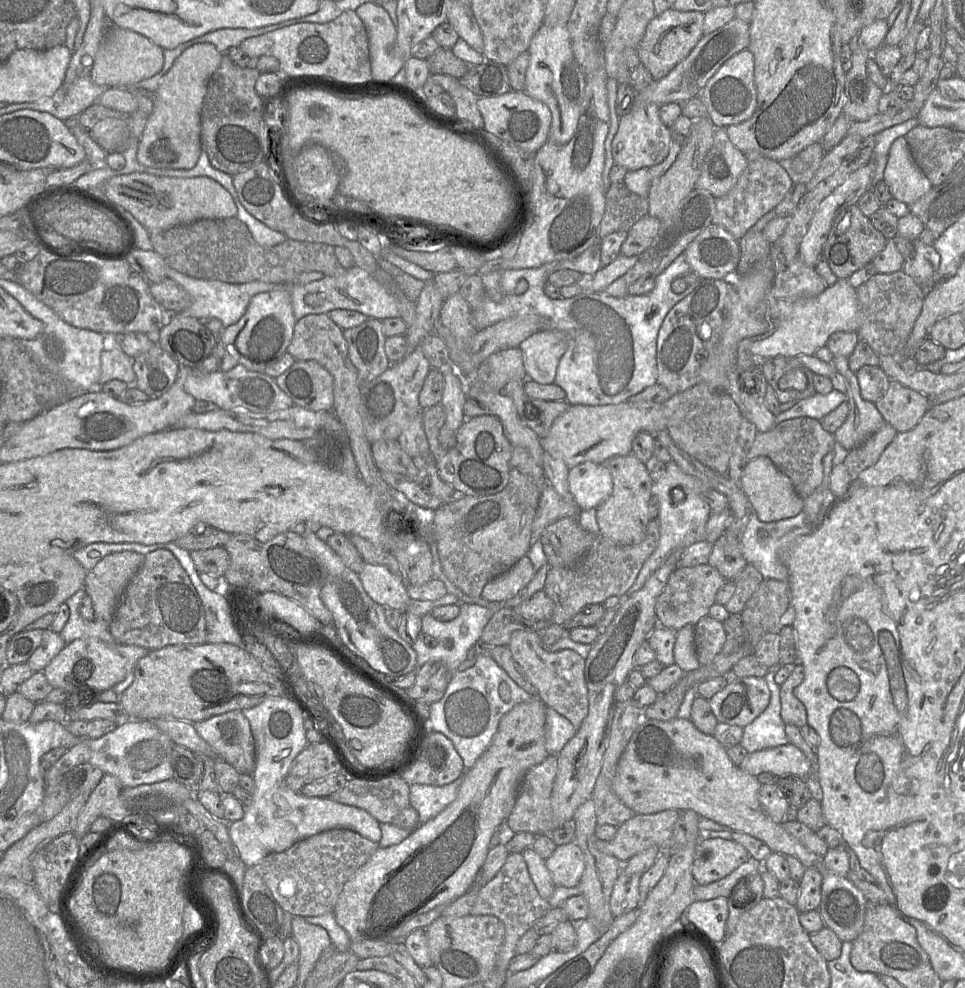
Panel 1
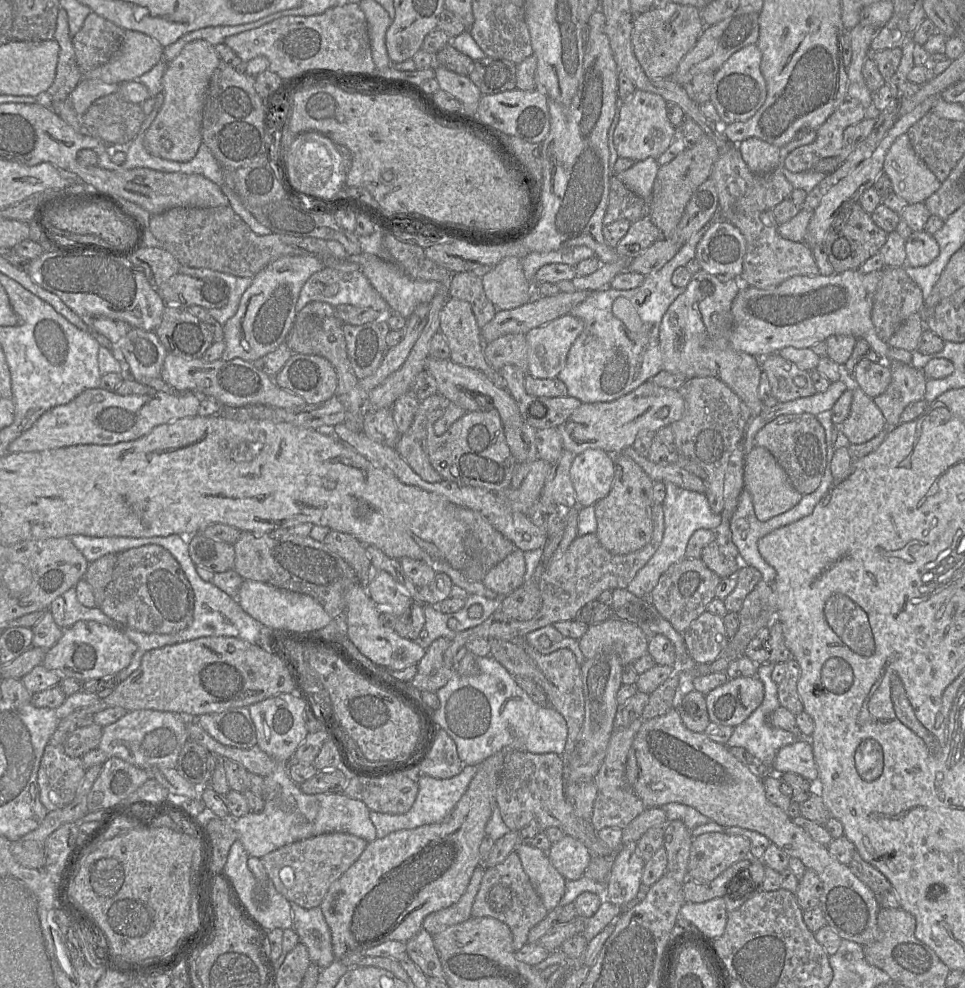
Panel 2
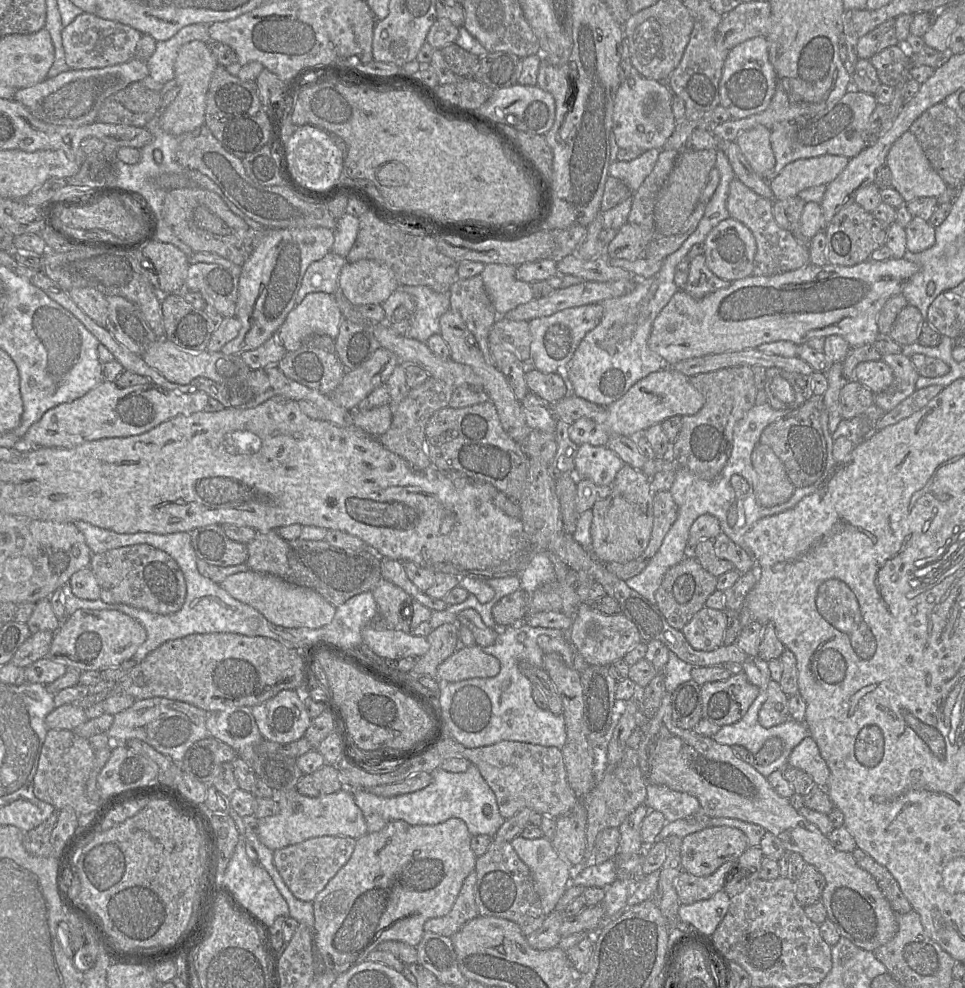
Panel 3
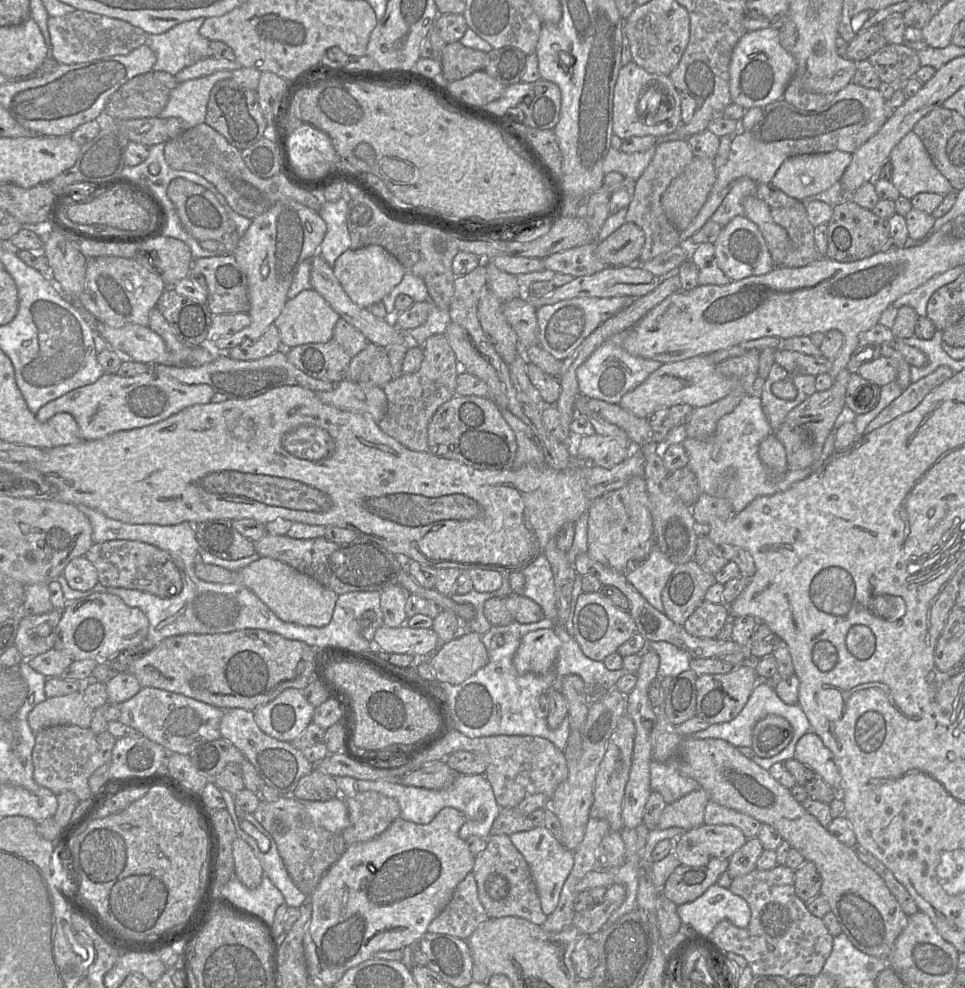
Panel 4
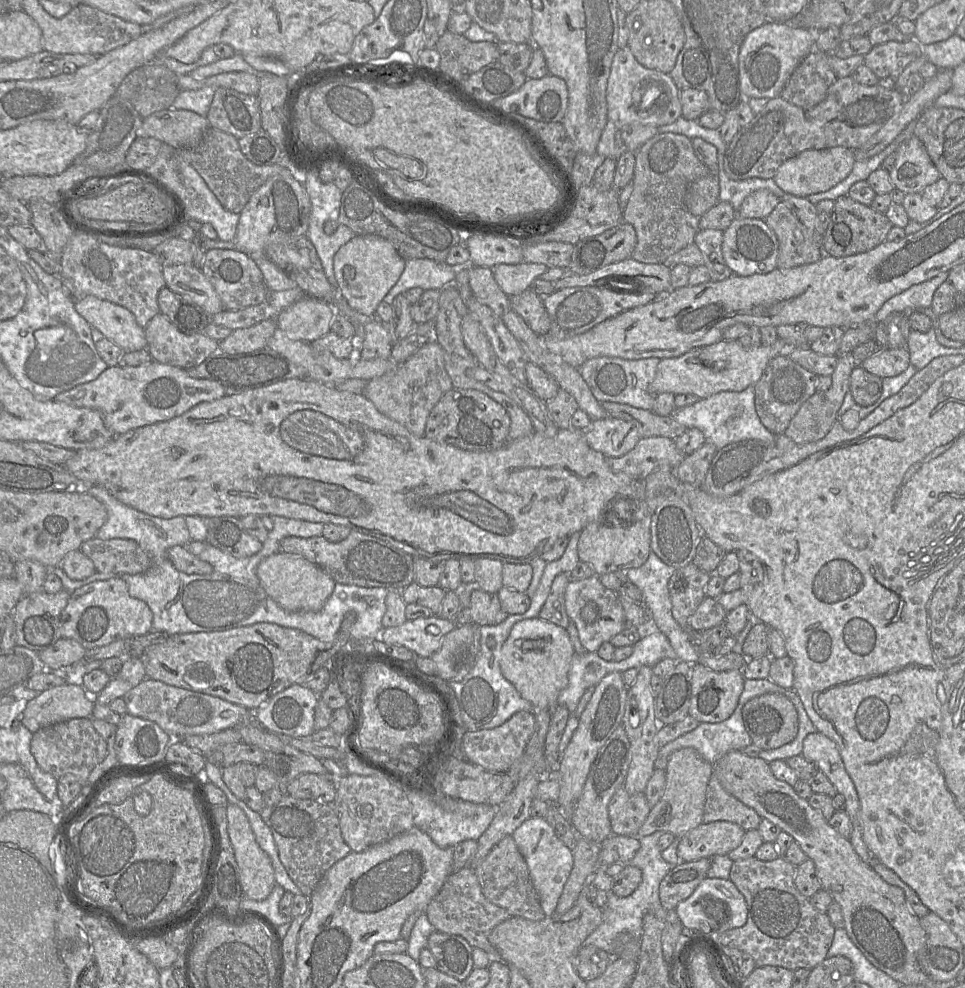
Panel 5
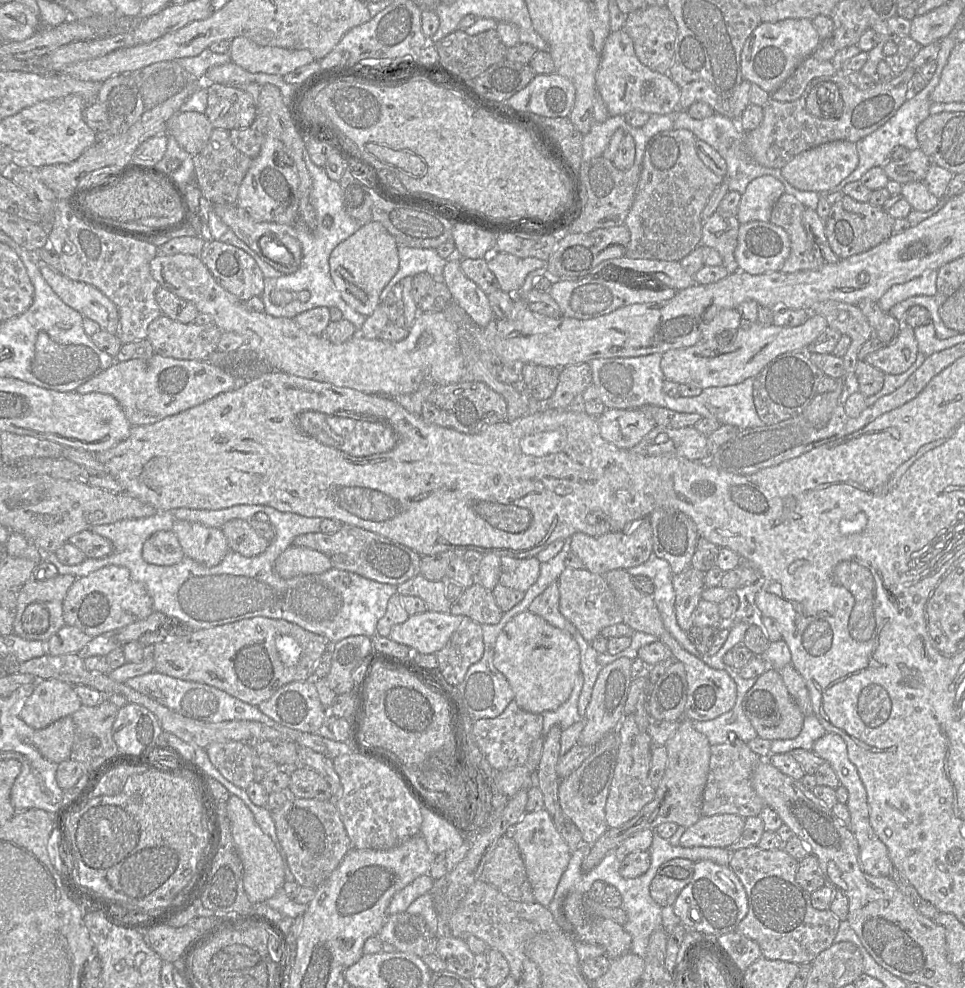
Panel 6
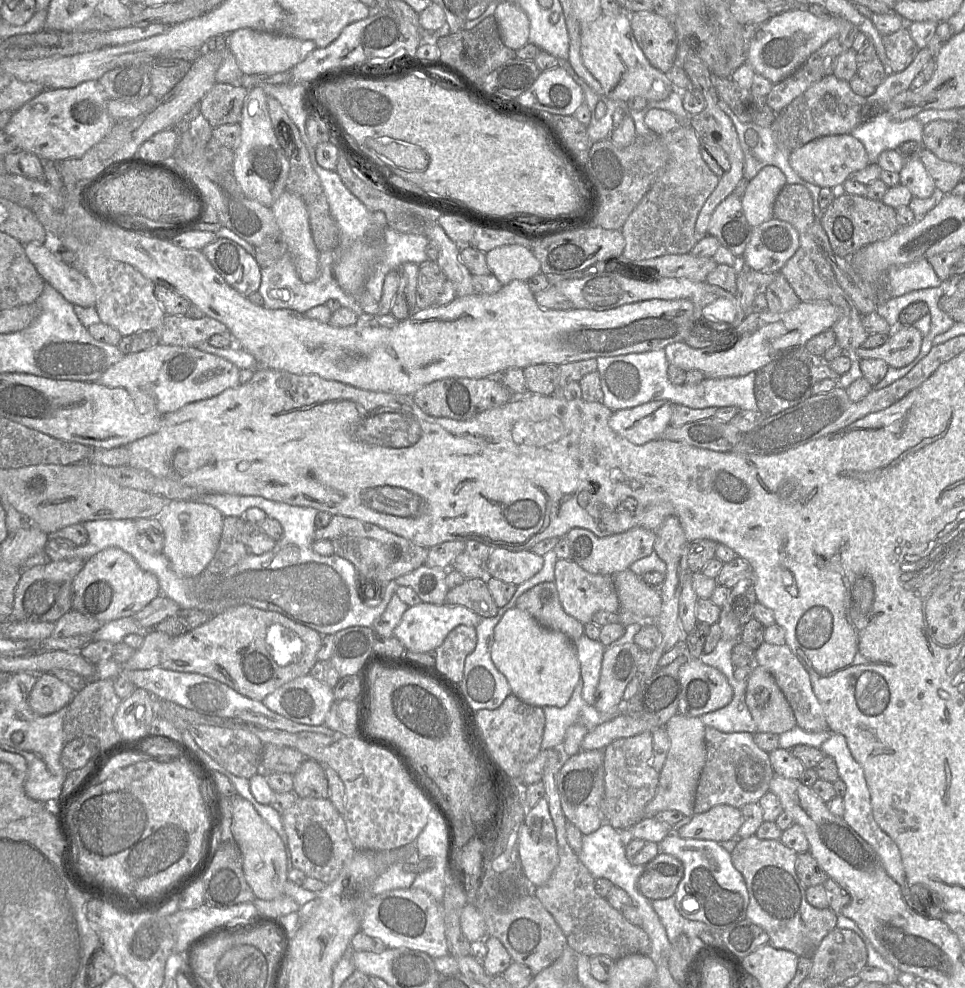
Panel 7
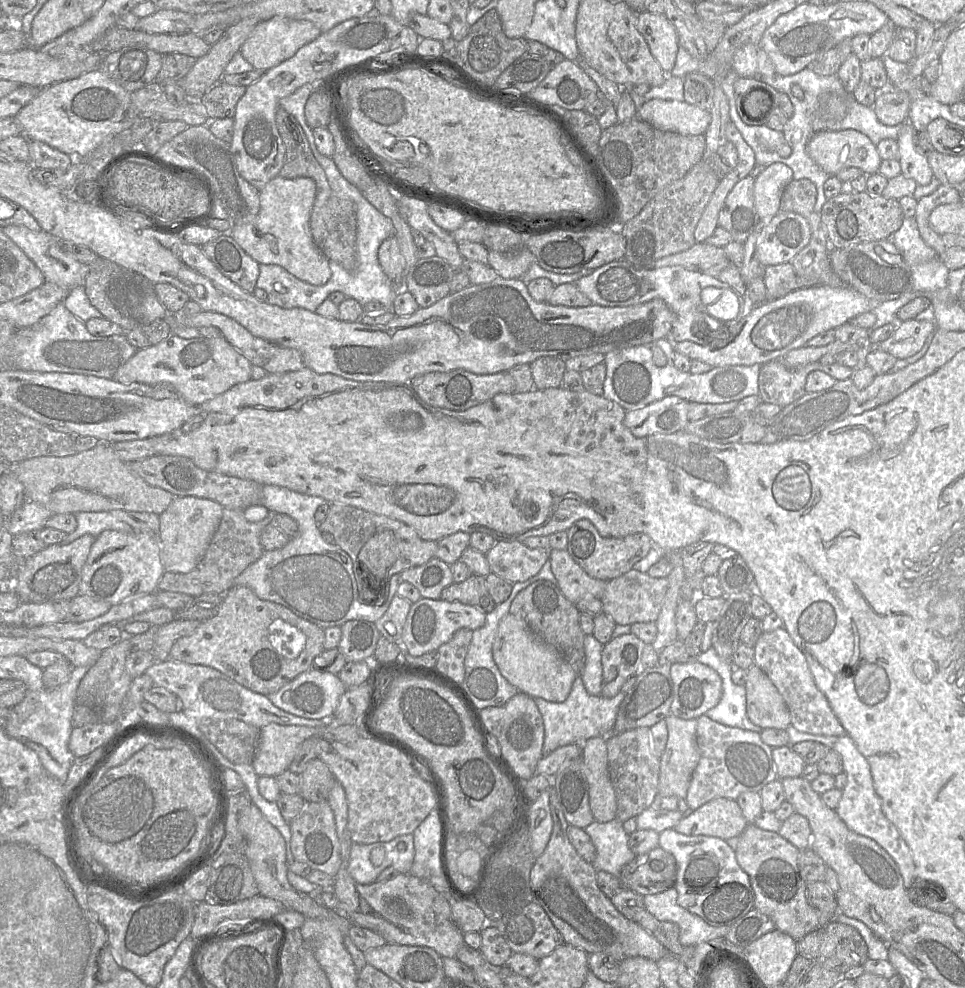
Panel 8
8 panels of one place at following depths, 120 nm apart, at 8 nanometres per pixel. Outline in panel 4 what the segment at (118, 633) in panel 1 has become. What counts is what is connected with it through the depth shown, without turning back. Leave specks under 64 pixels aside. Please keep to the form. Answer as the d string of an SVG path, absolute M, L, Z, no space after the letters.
M111 540L93 543L85 557L98 573L100 584L106 588L126 588L148 592L161 598L170 598L182 590L180 572L172 557L162 549L141 541Z

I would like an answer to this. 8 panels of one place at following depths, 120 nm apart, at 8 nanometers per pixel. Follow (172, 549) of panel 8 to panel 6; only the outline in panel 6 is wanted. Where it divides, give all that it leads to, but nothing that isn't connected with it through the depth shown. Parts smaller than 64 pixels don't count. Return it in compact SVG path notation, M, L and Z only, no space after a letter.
M175 520L172 531L177 536L184 554L206 567L218 565L230 551L221 528Z

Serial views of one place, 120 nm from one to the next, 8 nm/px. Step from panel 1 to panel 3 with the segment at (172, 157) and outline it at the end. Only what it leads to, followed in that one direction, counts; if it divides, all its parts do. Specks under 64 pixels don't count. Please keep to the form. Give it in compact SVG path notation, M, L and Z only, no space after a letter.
M193 40L180 48L174 62L174 79L179 87L179 93L160 114L160 126L165 132L181 136L205 125L207 93L217 66L217 60L207 43Z

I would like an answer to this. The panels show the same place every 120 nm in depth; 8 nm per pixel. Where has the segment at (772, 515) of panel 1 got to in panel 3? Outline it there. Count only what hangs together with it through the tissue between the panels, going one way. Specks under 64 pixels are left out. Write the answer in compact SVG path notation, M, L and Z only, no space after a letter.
M758 442L752 451L751 461L756 472L754 494L757 502L771 507L789 500L795 487L774 451Z

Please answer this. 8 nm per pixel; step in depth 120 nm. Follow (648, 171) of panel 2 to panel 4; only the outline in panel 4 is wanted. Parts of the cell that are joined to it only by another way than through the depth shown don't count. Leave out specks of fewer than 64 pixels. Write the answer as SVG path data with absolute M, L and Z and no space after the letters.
M656 146L643 152L624 153L611 147L603 162L603 172L606 175L615 171L637 181L651 162L655 149Z

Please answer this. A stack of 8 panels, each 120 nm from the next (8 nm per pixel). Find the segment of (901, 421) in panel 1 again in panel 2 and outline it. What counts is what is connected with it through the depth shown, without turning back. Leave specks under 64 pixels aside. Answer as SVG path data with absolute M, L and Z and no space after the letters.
M889 361L891 382L873 402L882 412L886 426L892 428L900 424L903 410L911 403L925 399L927 378L919 366Z

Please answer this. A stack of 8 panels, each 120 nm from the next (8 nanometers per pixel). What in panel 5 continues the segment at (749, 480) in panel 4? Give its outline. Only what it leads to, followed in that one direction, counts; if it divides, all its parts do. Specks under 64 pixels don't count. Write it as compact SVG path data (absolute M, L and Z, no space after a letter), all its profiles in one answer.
M753 385L743 391L719 392L702 398L694 404L675 408L671 416L686 428L699 429L704 435L705 442L713 444L718 450L728 444L743 440L758 440L770 445L776 438L776 435L761 423L757 415Z

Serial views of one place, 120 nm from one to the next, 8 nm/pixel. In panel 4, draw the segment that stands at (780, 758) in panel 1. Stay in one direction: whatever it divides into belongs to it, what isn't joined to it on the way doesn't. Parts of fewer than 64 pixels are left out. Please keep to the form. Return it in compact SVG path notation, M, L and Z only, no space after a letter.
M809 732L798 740L794 759L810 767L839 795L841 776L833 760L832 752L817 734Z

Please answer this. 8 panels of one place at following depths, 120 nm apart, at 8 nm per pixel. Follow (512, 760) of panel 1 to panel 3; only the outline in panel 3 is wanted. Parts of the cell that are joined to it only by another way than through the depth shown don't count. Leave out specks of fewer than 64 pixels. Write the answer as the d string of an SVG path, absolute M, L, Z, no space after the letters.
M459 818L435 825L411 825L395 820L378 832L368 832L358 838L350 859L312 901L313 943L326 971L347 972L365 961L367 955L384 941L399 941L416 947L425 932L424 923L450 912L464 880L475 870L477 857L471 850L471 839L467 825Z

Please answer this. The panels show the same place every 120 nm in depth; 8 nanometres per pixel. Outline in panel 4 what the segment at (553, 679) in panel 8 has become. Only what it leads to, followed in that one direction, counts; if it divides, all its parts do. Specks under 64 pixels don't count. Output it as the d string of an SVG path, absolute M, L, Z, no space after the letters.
M538 629L525 634L513 657L519 674L545 674L554 669L561 640L552 629Z

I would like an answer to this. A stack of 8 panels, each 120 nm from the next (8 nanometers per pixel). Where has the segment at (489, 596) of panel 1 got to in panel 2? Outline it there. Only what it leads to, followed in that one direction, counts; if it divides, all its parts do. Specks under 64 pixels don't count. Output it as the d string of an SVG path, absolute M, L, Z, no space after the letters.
M515 549L487 572L482 583L497 594L507 596L523 585L525 572L524 552Z

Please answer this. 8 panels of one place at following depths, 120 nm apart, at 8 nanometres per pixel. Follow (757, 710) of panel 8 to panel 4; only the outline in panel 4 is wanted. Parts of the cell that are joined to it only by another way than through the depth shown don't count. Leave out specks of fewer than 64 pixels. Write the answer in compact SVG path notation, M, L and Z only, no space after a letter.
M767 715L752 730L751 748L757 756L770 758L784 750L792 737L793 729L785 718Z

